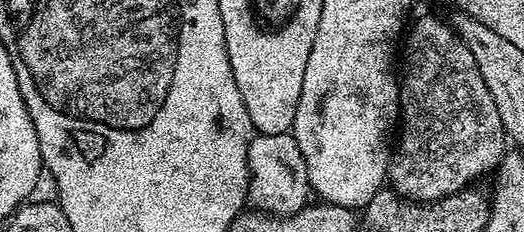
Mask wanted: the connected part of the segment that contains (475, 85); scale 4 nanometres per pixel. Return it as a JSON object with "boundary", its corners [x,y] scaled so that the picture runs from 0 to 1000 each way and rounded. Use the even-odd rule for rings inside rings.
{"boundary":[[[807,69],[792,108],[779,116],[773,138],[773,168],[765,190],[765,276],[769,259],[769,310],[760,332],[761,349],[761,513],[758,522],[758,586],[761,608],[752,608],[750,651],[742,672],[739,750],[744,806],[773,862],[796,862],[802,871],[821,871],[840,862],[851,845],[863,845],[880,815],[905,797],[912,759],[922,759],[929,737],[945,733],[954,711],[964,659],[964,573],[956,491],[948,491],[948,457],[941,457],[941,405],[933,405],[933,371],[926,371],[926,336],[918,336],[918,302],[910,302],[910,267],[903,233],[895,233],[895,198],[880,181],[880,164],[870,147],[866,121],[851,82],[836,86],[830,69]]]}

